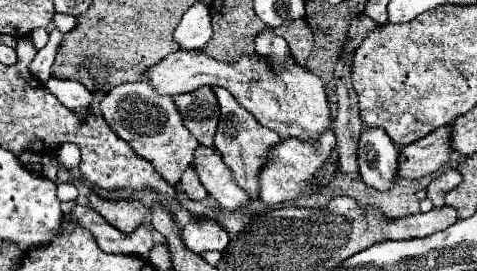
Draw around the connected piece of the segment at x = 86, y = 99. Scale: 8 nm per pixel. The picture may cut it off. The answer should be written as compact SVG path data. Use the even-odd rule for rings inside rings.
M50 78L46 82L48 90L64 104L68 106L74 114L78 114L82 120L90 114L92 106L92 92L88 92L82 84L76 80L60 80L60 78Z

